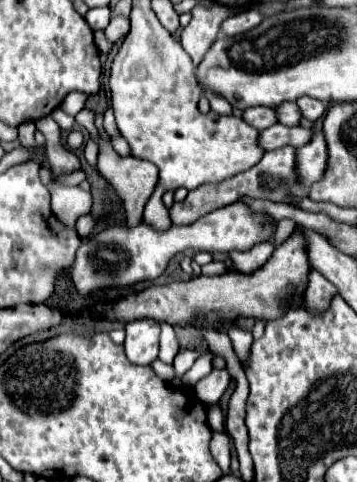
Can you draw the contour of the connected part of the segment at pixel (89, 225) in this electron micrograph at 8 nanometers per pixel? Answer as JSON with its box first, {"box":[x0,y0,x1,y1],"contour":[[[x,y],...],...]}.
{"box":[77,215,93,237],"contour":[[[83,215],[77,221],[77,231],[81,237],[89,237],[93,233],[93,217],[91,215]]]}

